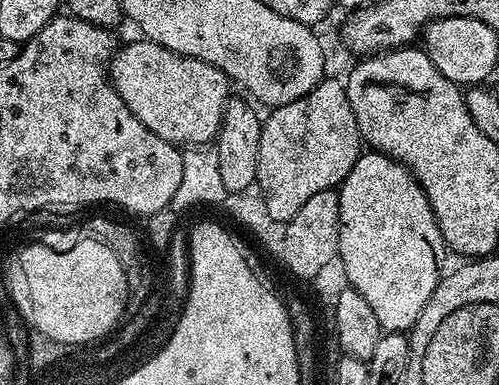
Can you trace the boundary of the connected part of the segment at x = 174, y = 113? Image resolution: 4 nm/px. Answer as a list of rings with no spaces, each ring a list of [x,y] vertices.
[[[137,39],[131,45],[117,50],[108,62],[108,80],[114,90],[124,99],[128,111],[148,127],[160,139],[169,141],[179,147],[206,147],[217,138],[218,128],[222,126],[222,116],[226,110],[227,101],[231,100],[232,82],[216,67],[204,63],[199,57],[185,57],[173,53],[159,45],[157,41]]]

